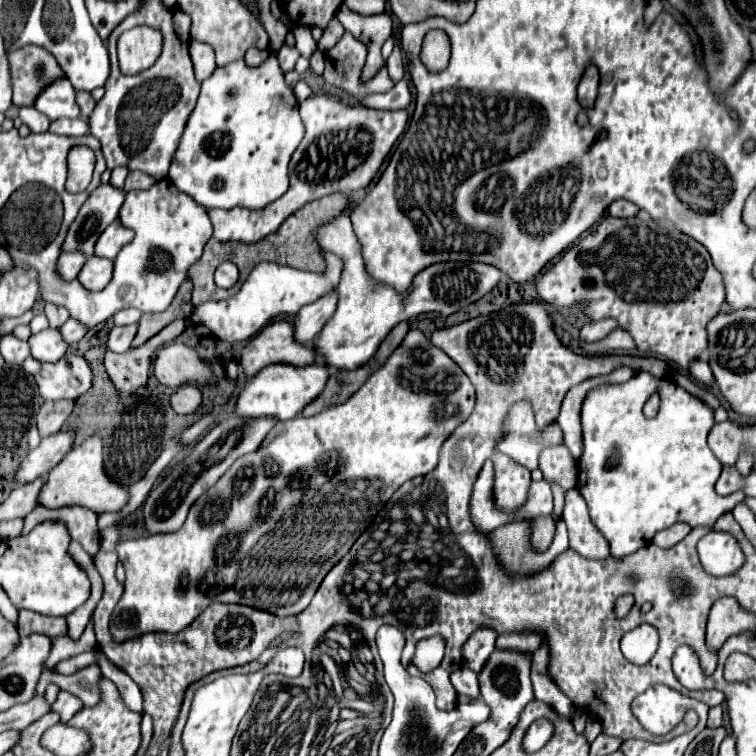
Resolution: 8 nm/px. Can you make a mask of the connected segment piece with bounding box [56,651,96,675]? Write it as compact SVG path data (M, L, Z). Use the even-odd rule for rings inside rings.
M92 651L92 653L80 653L80 655L74 655L74 657L66 659L66 661L60 661L56 665L56 671L66 675L66 673L74 673L78 669L84 669L84 667L88 667L92 663L96 663L96 651Z

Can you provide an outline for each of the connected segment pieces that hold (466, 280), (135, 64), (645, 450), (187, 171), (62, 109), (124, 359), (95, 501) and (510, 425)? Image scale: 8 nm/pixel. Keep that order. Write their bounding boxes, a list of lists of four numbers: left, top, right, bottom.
[[314,213,502,371],[118,27,160,75],[578,373,744,559],[168,55,304,209],[34,77,80,121],[104,321,184,395],[38,435,128,513],[496,401,564,471]]

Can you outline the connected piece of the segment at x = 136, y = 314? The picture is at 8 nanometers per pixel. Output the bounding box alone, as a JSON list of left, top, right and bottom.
[114,309,142,325]

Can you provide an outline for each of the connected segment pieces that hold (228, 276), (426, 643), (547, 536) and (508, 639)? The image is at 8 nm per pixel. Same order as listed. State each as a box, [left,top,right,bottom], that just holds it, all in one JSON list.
[[214,271,238,289],[412,635,446,673],[530,515,554,551],[496,635,540,653]]

